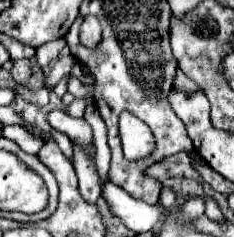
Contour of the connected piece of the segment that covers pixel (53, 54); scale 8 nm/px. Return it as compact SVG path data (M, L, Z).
M61 38L61 40L55 40L55 42L49 42L49 44L43 44L43 46L39 46L39 48L37 48L37 54L35 54L35 60L37 60L37 64L41 64L41 66L47 66L51 60L57 60L59 52L61 52L65 46L67 46L65 38Z

